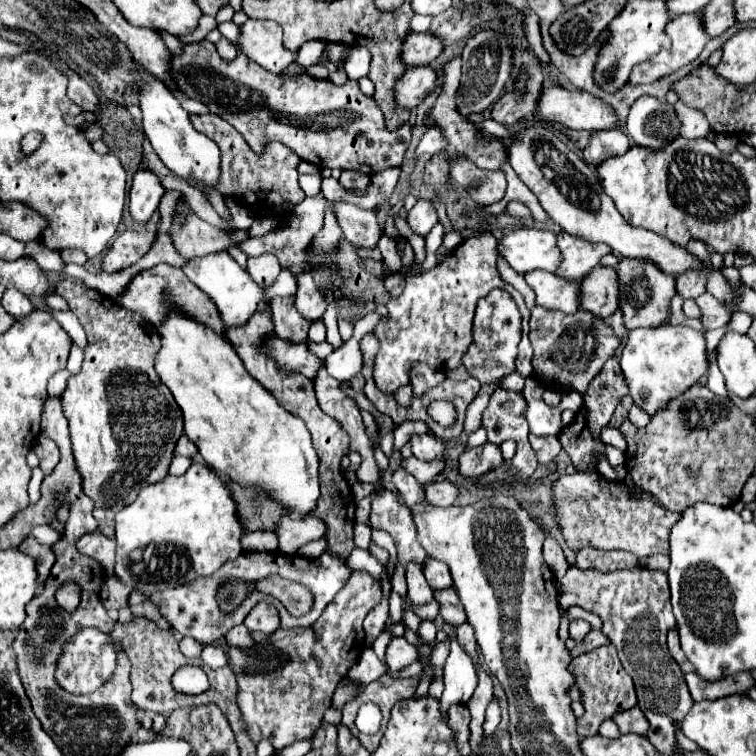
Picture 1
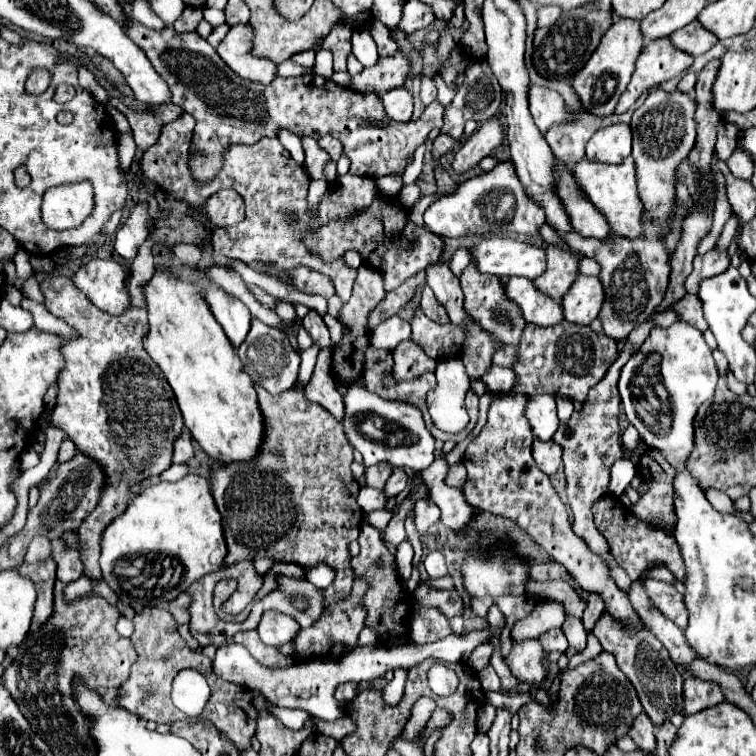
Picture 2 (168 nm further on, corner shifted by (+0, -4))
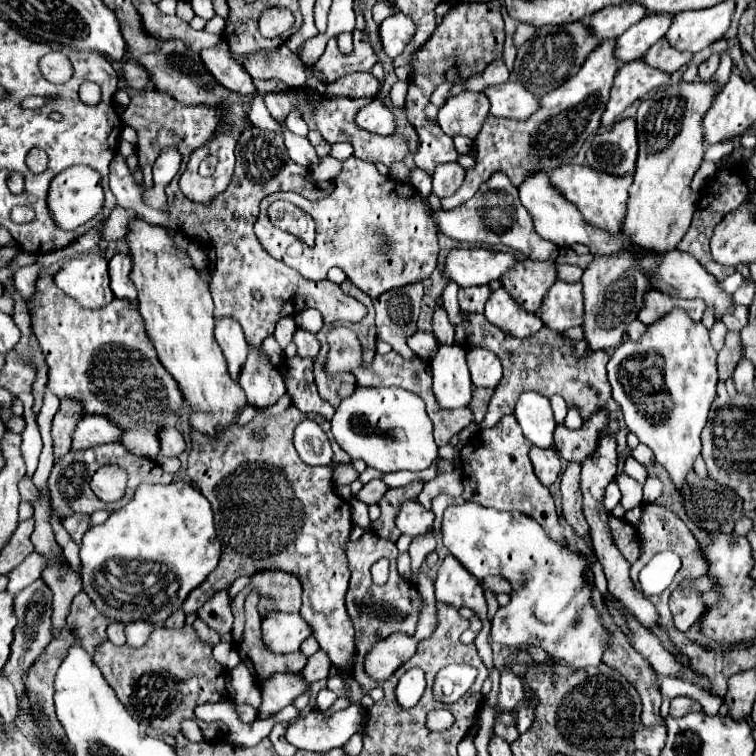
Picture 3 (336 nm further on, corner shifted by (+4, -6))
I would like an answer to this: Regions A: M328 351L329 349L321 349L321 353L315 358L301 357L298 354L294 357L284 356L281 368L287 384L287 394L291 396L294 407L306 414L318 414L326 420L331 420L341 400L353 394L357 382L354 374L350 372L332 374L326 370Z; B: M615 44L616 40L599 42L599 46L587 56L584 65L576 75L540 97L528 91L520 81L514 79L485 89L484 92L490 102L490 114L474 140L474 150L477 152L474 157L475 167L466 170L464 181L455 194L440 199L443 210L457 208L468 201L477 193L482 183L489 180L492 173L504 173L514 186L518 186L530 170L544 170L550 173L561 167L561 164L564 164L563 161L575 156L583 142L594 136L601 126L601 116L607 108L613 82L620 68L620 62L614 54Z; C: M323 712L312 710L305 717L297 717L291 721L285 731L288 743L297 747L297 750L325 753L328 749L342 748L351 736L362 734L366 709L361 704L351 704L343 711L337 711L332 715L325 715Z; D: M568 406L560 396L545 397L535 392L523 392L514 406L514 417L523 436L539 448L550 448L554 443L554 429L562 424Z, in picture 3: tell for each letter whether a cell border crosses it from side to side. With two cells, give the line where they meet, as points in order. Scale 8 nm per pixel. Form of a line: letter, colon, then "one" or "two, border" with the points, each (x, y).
A: two, border (314, 358), (313, 374), (317, 392), (335, 408)
B: two, border (539, 97), (540, 106), (526, 120), (518, 121), (505, 116), (490, 114)
C: one
D: two, border (550, 398), (553, 418), (558, 423)

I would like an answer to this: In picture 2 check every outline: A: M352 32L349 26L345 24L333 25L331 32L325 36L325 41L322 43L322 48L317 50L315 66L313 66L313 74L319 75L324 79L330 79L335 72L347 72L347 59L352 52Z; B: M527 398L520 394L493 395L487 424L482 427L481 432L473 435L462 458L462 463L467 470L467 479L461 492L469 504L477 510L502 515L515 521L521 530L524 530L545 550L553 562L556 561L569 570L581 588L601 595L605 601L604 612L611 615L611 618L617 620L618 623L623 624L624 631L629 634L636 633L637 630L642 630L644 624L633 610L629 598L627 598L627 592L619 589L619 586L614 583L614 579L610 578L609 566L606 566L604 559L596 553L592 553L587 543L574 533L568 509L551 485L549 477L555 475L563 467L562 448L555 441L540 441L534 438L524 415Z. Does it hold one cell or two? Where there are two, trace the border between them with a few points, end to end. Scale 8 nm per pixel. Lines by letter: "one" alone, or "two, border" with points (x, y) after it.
A: two, border (322, 48), (327, 48), (332, 53), (332, 68), (335, 71)
B: two, border (534, 438), (531, 444), (532, 459), (549, 476)

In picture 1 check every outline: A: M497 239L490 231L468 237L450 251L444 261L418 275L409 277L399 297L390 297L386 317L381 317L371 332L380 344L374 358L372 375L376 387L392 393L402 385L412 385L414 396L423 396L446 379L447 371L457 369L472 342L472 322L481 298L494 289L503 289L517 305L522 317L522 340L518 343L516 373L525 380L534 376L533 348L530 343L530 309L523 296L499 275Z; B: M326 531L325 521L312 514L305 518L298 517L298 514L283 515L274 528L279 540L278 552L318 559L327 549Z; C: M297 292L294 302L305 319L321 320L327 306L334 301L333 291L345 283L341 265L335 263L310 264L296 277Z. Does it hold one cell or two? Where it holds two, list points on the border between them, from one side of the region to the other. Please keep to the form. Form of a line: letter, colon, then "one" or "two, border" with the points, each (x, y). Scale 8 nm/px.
A: two, border (444, 372), (426, 363), (418, 363), (409, 371), (410, 382)
B: two, border (324, 538), (321, 536), (318, 539), (311, 540), (304, 544), (297, 553)
C: one

